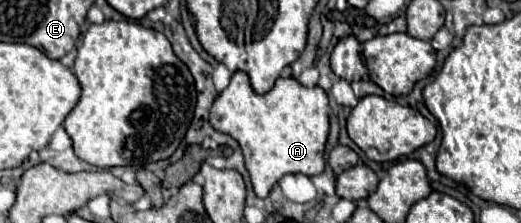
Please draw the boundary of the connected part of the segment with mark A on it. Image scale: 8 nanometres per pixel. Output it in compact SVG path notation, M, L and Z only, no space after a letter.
M234 72L228 88L214 100L212 110L210 110L210 124L228 136L232 136L244 154L246 170L250 174L252 188L258 198L266 198L270 188L284 176L284 174L306 174L306 176L316 176L322 174L324 170L324 144L328 136L328 96L320 86L306 88L294 78L278 78L276 86L264 94L258 96L250 88L250 80L244 72Z

